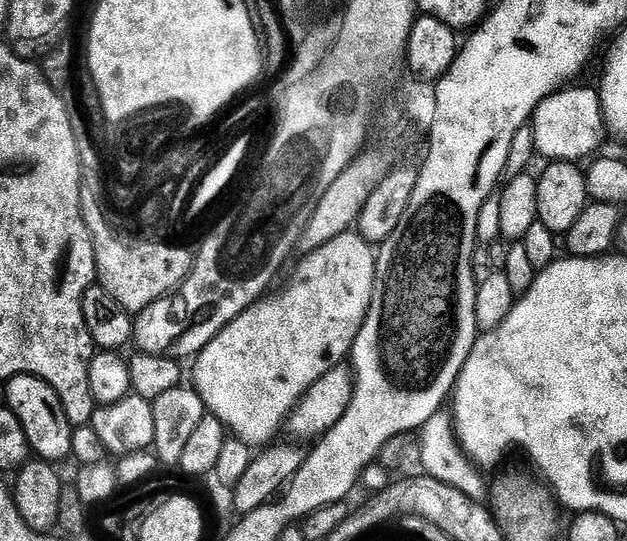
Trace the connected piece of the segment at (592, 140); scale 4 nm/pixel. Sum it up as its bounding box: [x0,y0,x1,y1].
[530,87,604,163]

